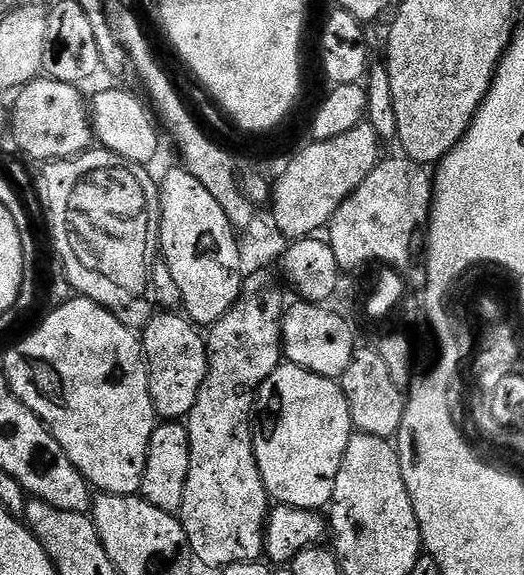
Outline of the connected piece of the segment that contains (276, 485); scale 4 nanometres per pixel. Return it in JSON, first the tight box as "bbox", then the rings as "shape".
{"bbox":[257,361,355,511],"shape":[[[285,361],[271,373],[263,388],[273,400],[269,403],[269,412],[259,427],[265,430],[265,440],[257,444],[257,456],[262,475],[270,496],[278,504],[286,507],[301,507],[304,511],[325,509],[332,504],[337,488],[337,474],[345,461],[347,445],[355,434],[353,425],[353,406],[349,403],[344,386],[337,379],[328,379],[314,371],[303,369],[299,365]]]}

